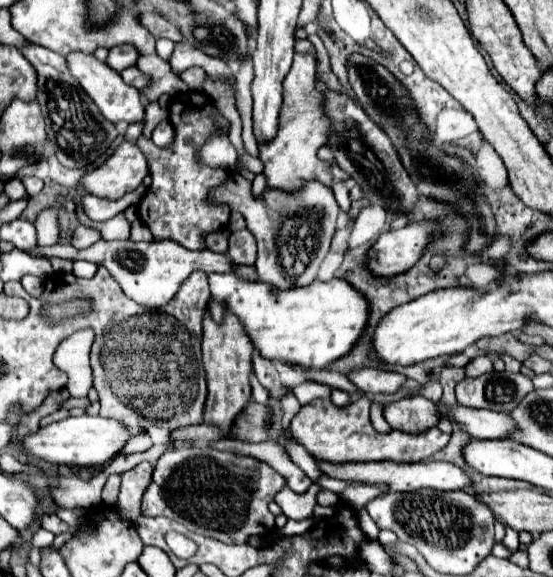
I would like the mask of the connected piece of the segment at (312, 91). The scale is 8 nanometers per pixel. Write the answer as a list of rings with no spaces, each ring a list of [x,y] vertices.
[[[295,54],[293,66],[283,82],[283,106],[279,114],[279,132],[273,140],[259,144],[259,160],[263,162],[263,176],[267,178],[267,188],[297,192],[309,180],[319,180],[325,186],[333,186],[333,176],[327,172],[327,162],[317,158],[317,150],[327,142],[329,118],[323,112],[323,96],[315,88],[315,58],[309,54]]]

